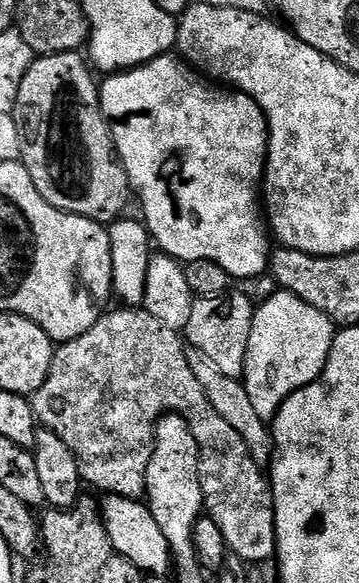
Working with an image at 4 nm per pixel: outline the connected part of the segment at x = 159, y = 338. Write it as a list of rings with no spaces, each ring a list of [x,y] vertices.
[[[122,306],[121,311],[106,310],[83,337],[60,344],[53,352],[51,373],[47,381],[31,396],[33,412],[44,430],[55,432],[75,453],[81,478],[86,484],[98,487],[101,493],[141,499],[146,494],[147,465],[151,465],[153,434],[163,415],[181,415],[201,450],[201,488],[205,498],[204,510],[208,518],[219,525],[225,544],[249,565],[263,565],[277,554],[277,510],[273,508],[273,493],[266,472],[251,457],[251,449],[219,417],[215,405],[207,401],[203,385],[199,385],[187,361],[187,347],[182,336],[172,331],[163,321],[151,317],[141,307]]]

